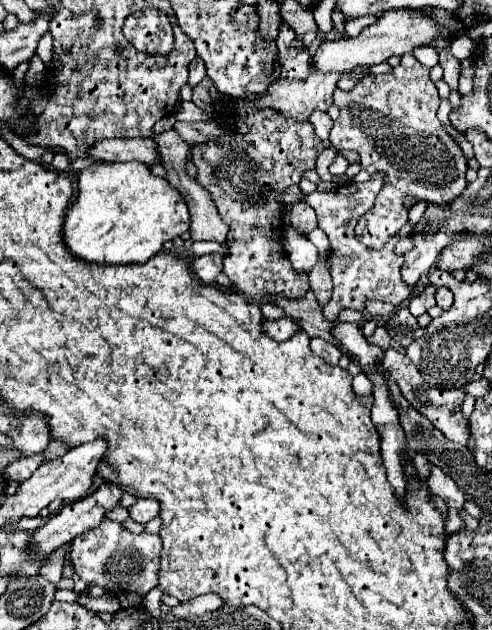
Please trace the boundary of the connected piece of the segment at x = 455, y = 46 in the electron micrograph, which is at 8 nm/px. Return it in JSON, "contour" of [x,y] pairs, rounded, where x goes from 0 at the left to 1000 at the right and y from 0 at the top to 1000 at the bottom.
{"contour":[[[933,56],[933,59],[921,59],[917,62],[917,68],[913,68],[913,75],[909,75],[913,81],[917,81],[917,87],[925,87],[929,94],[949,94],[949,90],[957,90],[961,87],[961,81],[965,81],[965,65],[953,59],[953,56]]]}

